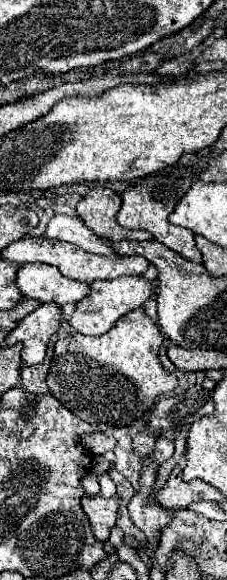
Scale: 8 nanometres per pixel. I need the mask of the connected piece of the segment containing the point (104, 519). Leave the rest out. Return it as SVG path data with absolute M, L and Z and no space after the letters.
M85 495L81 499L81 507L83 507L85 515L89 517L93 535L99 541L107 541L109 539L109 533L115 527L115 521L117 521L117 507L119 507L119 503L121 503L119 497L105 499L101 495L97 495L97 497L87 497Z

